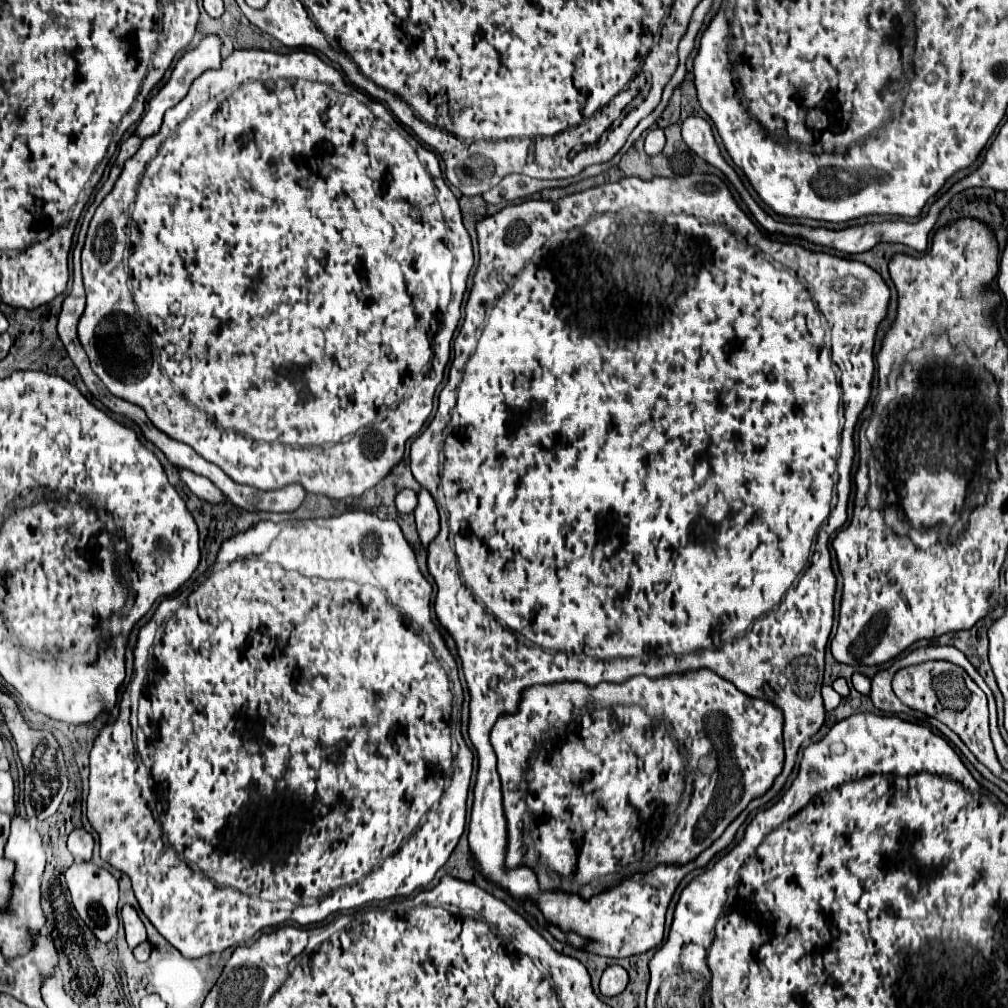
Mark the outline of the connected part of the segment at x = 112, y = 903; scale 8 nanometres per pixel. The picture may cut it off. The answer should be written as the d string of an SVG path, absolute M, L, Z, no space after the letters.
M81 861L81 863L73 863L65 871L65 881L67 881L67 889L71 893L71 903L73 903L75 911L85 921L85 925L93 931L93 935L103 943L113 941L117 935L117 929L119 929L119 919L117 919L119 885L117 885L117 879L109 871L97 867L95 863Z

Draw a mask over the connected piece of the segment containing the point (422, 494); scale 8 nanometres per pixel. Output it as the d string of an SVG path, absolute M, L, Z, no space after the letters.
M427 489L419 491L419 505L415 509L415 521L417 521L417 531L421 537L421 543L427 549L427 545L439 533L439 511Z

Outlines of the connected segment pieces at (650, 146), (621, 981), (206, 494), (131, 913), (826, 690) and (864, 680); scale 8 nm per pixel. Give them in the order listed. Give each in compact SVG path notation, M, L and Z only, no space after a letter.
M651 129L645 137L645 153L647 155L657 155L665 147L665 133L663 129Z
M611 965L611 967L605 969L605 973L603 973L603 977L601 977L599 991L601 991L601 995L605 995L605 997L615 997L615 995L619 995L621 991L625 991L627 981L629 981L627 971L625 971L623 967L619 967L619 965Z
M179 469L179 473L181 473L181 479L189 485L189 489L191 489L197 497L201 497L201 499L205 499L205 501L209 501L209 503L227 501L227 497L225 497L209 479L205 479L205 477L201 477L201 475L195 475L195 473L191 473L191 471L185 471L185 469Z
M125 905L121 909L121 917L123 917L123 927L127 933L127 943L131 949L135 949L139 943L147 941L147 933L145 933L145 925L141 923L137 911L131 905Z
M825 685L823 687L823 703L825 703L825 709L827 711L833 711L839 705L839 701L841 701L841 695L835 689L831 689L829 685Z
M853 673L851 683L853 683L853 687L855 687L861 695L869 695L869 691L871 691L871 681L869 681L869 677L865 677L865 675L861 675L861 673Z

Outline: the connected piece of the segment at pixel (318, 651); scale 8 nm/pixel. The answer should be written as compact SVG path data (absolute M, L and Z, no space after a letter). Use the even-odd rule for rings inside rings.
M349 511L349 513L343 513L343 515L339 515L339 517L331 517L331 519L315 519L315 521L281 521L281 523L273 523L273 521L261 521L261 523L257 523L257 525L255 525L255 527L251 527L251 529L247 529L247 531L245 531L245 533L239 533L239 535L235 535L235 537L231 537L231 539L227 539L227 541L225 541L225 543L223 543L223 547L221 547L221 551L219 551L219 557L217 557L217 563L215 563L215 565L213 565L213 569L211 569L211 571L213 571L213 573L211 573L211 575L209 575L209 577L207 577L207 579L205 579L205 581L203 581L203 583L199 583L199 585L197 585L197 587L195 587L195 591L193 591L193 593L191 593L191 595L189 595L189 597L187 597L187 601L185 601L185 603L183 603L183 605L181 605L181 604L182 604L182 603L181 603L181 601L180 601L180 597L179 597L179 596L172 596L172 597L167 597L167 598L165 598L165 599L164 599L164 601L162 601L162 602L161 602L161 603L160 603L160 604L159 604L159 606L158 606L158 608L157 608L157 609L156 609L156 611L155 611L155 613L154 613L154 615L153 615L153 617L152 617L152 618L151 618L151 620L150 620L150 621L149 621L149 622L148 622L148 623L147 623L147 624L146 624L146 625L144 625L144 626L143 626L143 627L142 627L142 628L141 628L141 629L140 629L140 630L139 630L139 634L138 634L138 637L137 637L137 642L136 642L136 645L135 645L135 648L134 648L134 652L133 652L133 653L134 653L134 670L133 670L133 676L132 676L132 679L131 679L131 681L130 681L130 683L129 683L129 684L128 684L128 686L127 686L127 687L126 687L126 689L125 689L125 691L124 691L124 692L123 692L123 694L122 694L122 697L121 697L121 701L120 701L120 703L121 703L121 705L119 705L119 717L117 717L117 721L115 721L115 723L109 723L109 725L105 725L105 727L103 727L103 729L101 729L101 733L99 733L99 737L97 737L97 739L95 739L95 745L93 745L93 749L91 749L91 751L90 751L90 754L89 754L89 767L90 767L90 774L89 774L89 797L87 797L87 819L89 819L89 823L91 823L91 827L93 827L93 829L95 829L95 831L97 831L97 833L99 833L99 845L101 845L101 859L103 859L103 861L107 861L107 863L109 863L109 865L113 865L113 867L115 867L115 869L119 869L119 871L123 871L123 873L125 873L125 875L129 875L129 879L131 879L131 885L133 885L133 891L135 891L135 897L137 897L137 901L139 901L139 907L141 907L141 911L143 911L143 915L145 915L145 917L147 917L147 919L149 919L149 921L151 921L151 923L153 923L153 925L155 925L155 929L157 929L157 931L159 931L159 933L161 933L161 935L163 935L163 937L165 937L165 939L167 939L167 941L169 941L169 943L171 943L171 945L173 945L173 947L175 947L175 949L179 949L179 953L181 953L181 955L183 955L183 957L189 957L189 959L199 959L199 957L203 957L203 955L209 955L209 953L219 953L219 951L225 951L225 949L227 949L227 947L231 947L231 945L241 945L241 943L247 943L247 941L249 941L249 939L253 939L253 935L255 935L255 933L259 933L259 931L261 931L261 929L267 929L267 927L275 927L275 925L281 925L281 923L285 923L285 921L293 921L293 923L299 923L299 925L313 925L313 923L321 923L321 921L323 921L323 919L327 919L327 917L329 917L329 915L331 915L331 913L337 913L337 912L338 912L338 911L347 911L347 910L349 910L349 909L356 909L356 908L357 908L357 907L359 907L359 908L360 908L360 907L362 907L362 906L364 906L364 905L366 905L366 904L369 904L369 903L371 903L371 902L373 902L373 901L383 901L383 900L385 900L385 899L394 899L394 898L403 898L403 897L404 897L404 898L406 898L406 897L409 897L409 896L410 896L410 895L411 895L411 893L413 893L413 891L415 891L415 889L419 889L419 887L425 887L425 885L429 885L429 883L431 883L431 879L433 879L433 877L435 877L435 873L437 873L437 871L439 871L439 869L441 869L441 867L443 867L443 865L445 865L445 861L447 861L447 859L449 859L449 855L451 855L451 851L453 851L453 849L455 849L455 845L457 845L457 841L459 841L459 837L461 837L461 833L463 833L463 829L465 829L465 824L466 824L466 815L467 815L467 805L466 805L466 803L467 803L467 797L468 797L468 792L469 792L469 785L470 785L470 779L471 779L471 775L472 775L472 769L473 769L473 753L472 753L472 751L471 751L471 749L469 749L469 747L467 747L467 745L465 745L465 743L463 743L463 739L459 739L459 751L457 751L457 757L455 757L455 769L453 769L453 772L452 772L452 775L451 775L451 778L450 778L450 781L449 781L449 785L447 785L447 789L445 789L445 779L447 779L447 775L449 775L449 769L451 769L451 763L453 763L453 755L451 755L451 689L449 689L449 675L451 675L451 677L457 677L457 665L455 665L455 661L453 661L453 657L451 657L451 655L447 655L447 654L450 654L450 652L449 652L449 651L448 651L448 649L447 649L447 647L446 647L446 645L445 645L445 642L444 642L444 640L443 640L443 639L442 639L442 636L441 636L441 634L440 634L440 633L439 633L439 632L438 632L438 631L435 631L435 625L433 625L433 623L431 623L431 609L429 609L429 599L431 599L431 597L429 597L429 595L431 595L431 585L429 585L429 581L427 581L427 579L425 579L425 577L423 577L423 575L421 575L421 571L419 571L419 567L417 567L417 561L415 561L415 553L413 553L413 549L411 549L411 545L409 545L409 543L407 543L407 541L405 541L405 537L403 537L403 533L401 533L401 529L399 529L399 525L397 525L397 523L395 523L395 521L381 521L381 519L379 519L379 517L377 517L377 515L373 515L373 513L363 513L363 511ZM411 621L412 621L412 622L415 622L415 623L417 623L417 624L419 624L419 625L421 625L421 627L423 627L423 629L427 629L427 633L432 633L432 639L431 639L431 644L432 644L432 647L433 647L433 650L434 650L434 654L435 654L435 656L436 656L436 658L437 658L437 659L438 659L438 660L439 660L439 661L440 661L440 662L441 662L441 663L442 663L442 661L443 661L443 665L445 665L445 667L447 667L447 669L449 669L449 675L447 675L447 671L445 671L445 669L443 669L443 667L441 667L441 665L439 665L439 661L437 661L437 659L435 659L435 657L433 657L433 651L431 651L431 647L429 647L429 645L427 645L427 643L423 643L423 641L421 641L421 639L419 639L419 635L417 635L417 633L415 633L415 629L413 629L413 625L411 625ZM140 698L141 698L141 703L139 703L139 731L137 731L137 749L135 749L135 745L133 745L133 739L131 739L131 725L130 725L130 715L131 715L131 705L132 705L132 704L131 704L131 703L133 703L133 702L139 702L139 700L140 700ZM137 751L139 751L139 755L141 755L141 759L143 759L143 763L145 763L145 765L147 765L147 767L149 767L149 769L151 769L151 777L153 777L153 781L155 781L155 785L153 785L153 793L155 793L155 799L157 799L157 805L155 805L155 807L157 807L157 813L159 813L159 819L157 819L157 821L153 821L153 813L151 813L151 809L149 809L149 805L147 805L147 801L143 801L143 797L141 797L141 787L139 787L139 785L137 785L137 783L135 783L135 771L137 771ZM437 801L439 801L439 807L437 807L437 809L431 809L431 807L433 807L433 803L437 803ZM279 901L287 901L287 903L289 903L289 905L291 905L291 907L293 907L293 909L291 909L291 911L289 911L289 909L271 909L271 907L279 907L279 905L277 905L277 903L279 903Z

